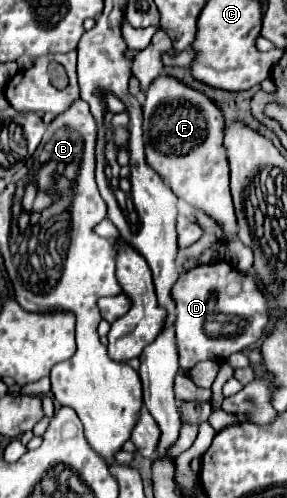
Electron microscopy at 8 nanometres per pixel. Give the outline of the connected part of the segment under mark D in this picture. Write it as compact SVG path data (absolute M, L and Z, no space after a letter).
M216 260L212 264L202 264L184 272L176 286L172 288L172 296L176 298L176 338L178 338L178 354L180 354L180 368L190 372L202 360L224 360L234 352L246 350L258 344L270 326L270 302L260 288L258 280L252 274L240 274L228 262Z

